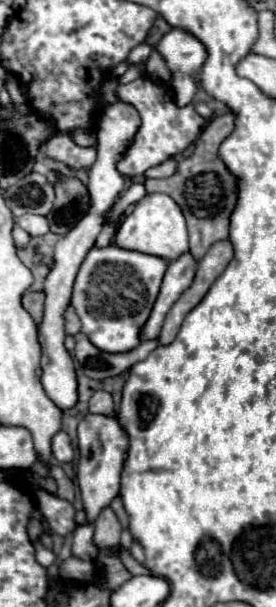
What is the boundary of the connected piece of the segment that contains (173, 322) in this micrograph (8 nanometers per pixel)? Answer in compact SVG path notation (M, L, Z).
M223 239L223 241L213 243L213 247L205 253L205 257L197 265L193 285L177 299L177 303L167 313L167 319L165 319L163 329L159 333L159 343L161 345L171 345L175 341L185 315L201 303L201 299L207 295L209 287L217 281L217 277L231 263L233 255L235 255L235 251L233 251L231 239Z

